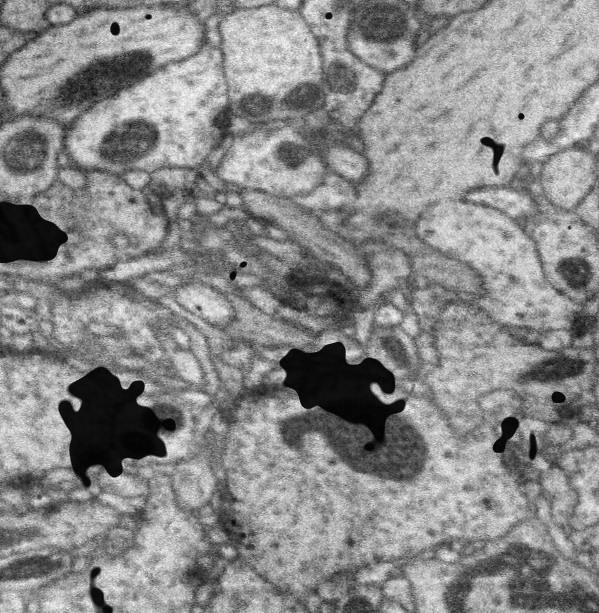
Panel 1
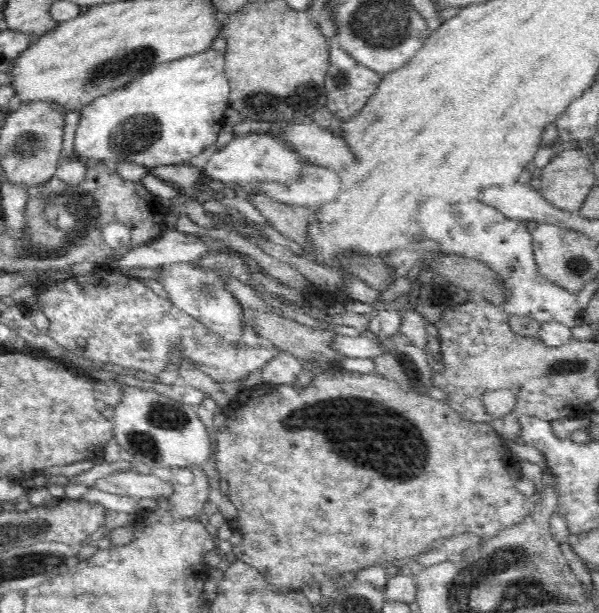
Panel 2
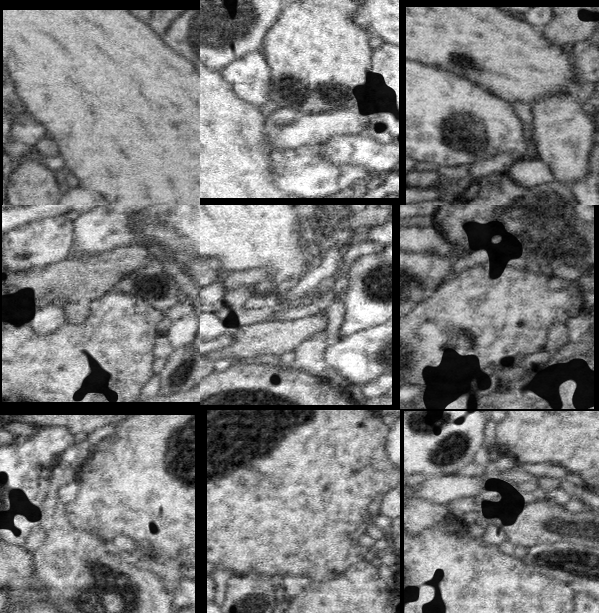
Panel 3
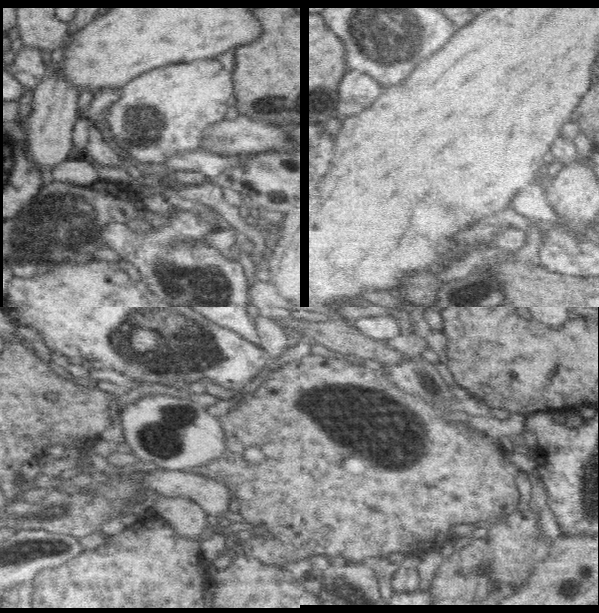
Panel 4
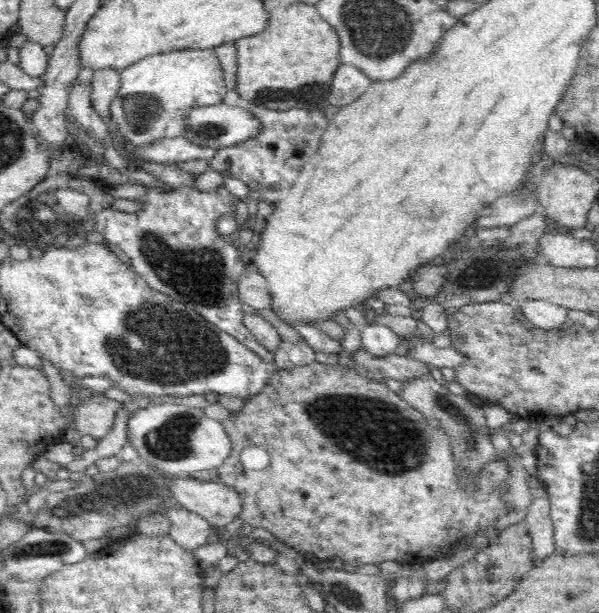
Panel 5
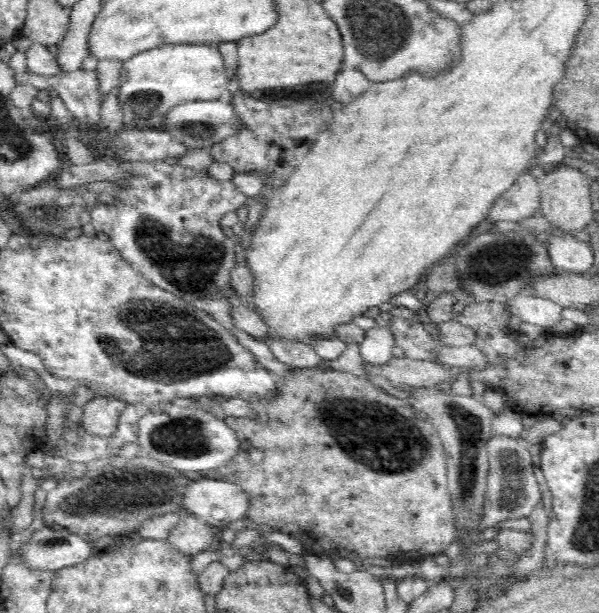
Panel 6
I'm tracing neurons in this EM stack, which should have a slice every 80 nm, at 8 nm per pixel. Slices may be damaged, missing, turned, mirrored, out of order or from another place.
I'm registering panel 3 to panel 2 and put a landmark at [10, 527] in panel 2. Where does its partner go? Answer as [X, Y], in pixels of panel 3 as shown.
[592, 529]

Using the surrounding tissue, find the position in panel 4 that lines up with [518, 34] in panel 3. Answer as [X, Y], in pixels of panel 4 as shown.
[89, 35]

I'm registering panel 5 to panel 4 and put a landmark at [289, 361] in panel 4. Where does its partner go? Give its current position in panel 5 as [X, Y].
[289, 367]

